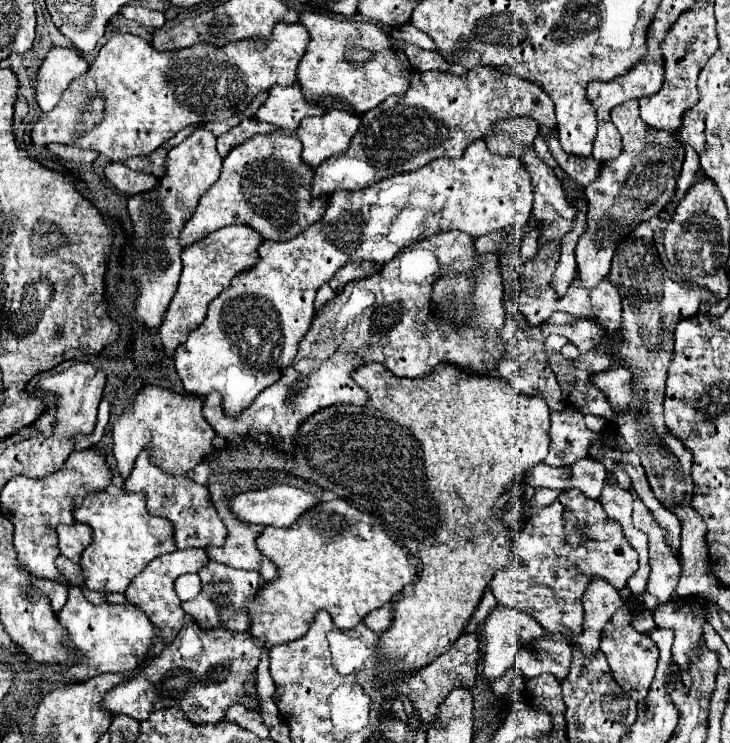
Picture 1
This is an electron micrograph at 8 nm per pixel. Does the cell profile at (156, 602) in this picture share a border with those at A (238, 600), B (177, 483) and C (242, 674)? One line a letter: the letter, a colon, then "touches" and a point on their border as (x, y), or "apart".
A: touches (203, 567)
B: touches (192, 547)
C: touches (169, 643)

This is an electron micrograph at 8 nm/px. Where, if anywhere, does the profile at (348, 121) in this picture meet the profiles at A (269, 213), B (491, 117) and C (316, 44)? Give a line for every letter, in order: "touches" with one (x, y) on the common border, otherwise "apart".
A: touches (301, 152)
B: touches (343, 151)
C: touches (336, 108)

